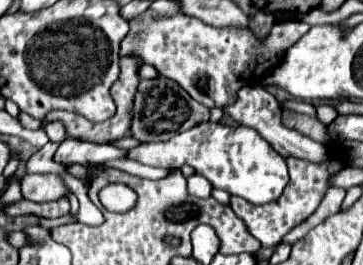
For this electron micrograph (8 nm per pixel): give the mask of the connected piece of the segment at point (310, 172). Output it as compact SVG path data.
M331 140L327 152L329 152L327 162L319 162L319 164L309 162L309 160L299 160L299 158L287 158L289 184L283 190L283 194L279 196L279 200L273 200L271 204L255 206L255 204L243 200L243 198L231 196L229 204L231 204L233 212L247 224L247 230L251 232L251 236L259 238L259 242L263 244L263 248L277 246L287 232L291 232L295 226L303 224L317 210L317 206L321 204L323 196L329 190L329 180L333 178L333 174L341 172L345 168L345 164L347 164L345 162L345 148L343 148L343 144Z

